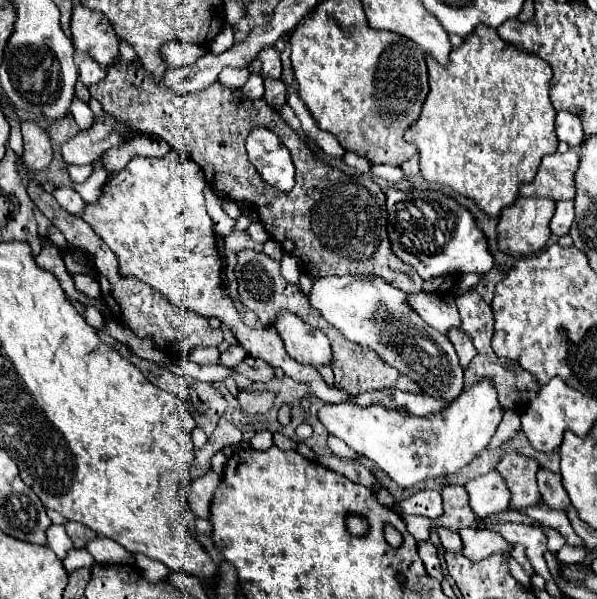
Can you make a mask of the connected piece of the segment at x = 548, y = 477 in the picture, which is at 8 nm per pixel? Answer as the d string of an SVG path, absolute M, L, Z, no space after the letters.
M538 469L538 487L540 487L540 493L542 493L542 503L552 507L552 509L560 509L560 511L566 511L570 499L566 495L566 489L562 487L562 479L560 475L552 473L550 469Z

